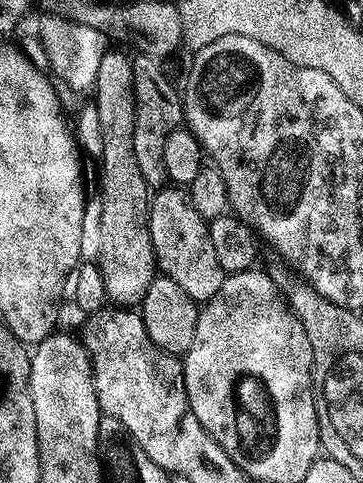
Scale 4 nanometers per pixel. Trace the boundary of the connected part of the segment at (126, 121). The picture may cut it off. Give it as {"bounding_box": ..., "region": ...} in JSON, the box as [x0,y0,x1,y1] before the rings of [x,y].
{"bounding_box":[94,52,157,308],"region":[[[106,52],[98,67],[97,82],[94,89],[94,105],[98,112],[98,128],[102,132],[102,144],[98,151],[100,157],[100,195],[101,230],[97,252],[100,279],[104,285],[104,296],[109,303],[120,308],[136,308],[144,301],[146,288],[150,288],[153,278],[157,277],[156,253],[152,251],[152,241],[148,231],[148,207],[150,187],[138,172],[138,162],[134,160],[134,100],[132,72],[134,62],[124,54]]]}

